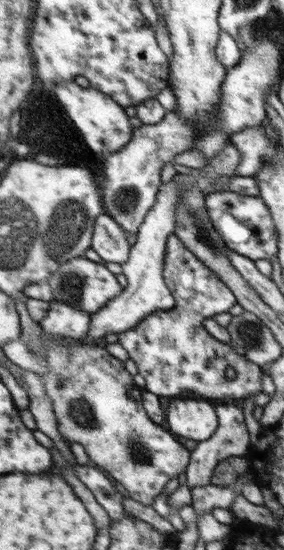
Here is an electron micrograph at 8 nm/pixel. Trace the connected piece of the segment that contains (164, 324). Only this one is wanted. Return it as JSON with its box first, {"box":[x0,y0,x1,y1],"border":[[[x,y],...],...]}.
{"box":[118,234,261,400],"border":[[[172,234],[166,244],[163,267],[165,284],[171,290],[174,307],[166,310],[155,310],[143,321],[139,321],[133,329],[118,333],[118,342],[127,350],[146,381],[145,389],[158,396],[173,399],[173,395],[181,393],[195,393],[201,399],[234,398],[241,400],[253,393],[261,393],[261,366],[247,361],[245,357],[237,355],[235,349],[225,342],[219,341],[208,332],[205,320],[221,313],[228,313],[237,304],[233,292],[217,277],[217,274],[203,264],[193,252],[185,248],[177,235]]]}

